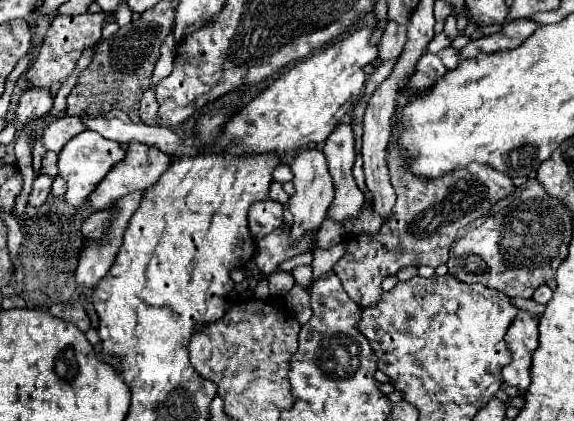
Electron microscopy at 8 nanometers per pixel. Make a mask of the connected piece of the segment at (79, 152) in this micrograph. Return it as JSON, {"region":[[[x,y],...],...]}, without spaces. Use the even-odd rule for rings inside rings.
{"region":[[[84,131],[80,135],[76,135],[74,139],[70,139],[64,149],[60,151],[60,159],[58,159],[58,175],[62,179],[66,179],[66,185],[68,185],[68,191],[66,191],[66,201],[72,205],[72,207],[84,207],[88,203],[88,197],[90,193],[98,187],[98,183],[106,177],[106,173],[118,165],[120,161],[124,159],[124,149],[110,141],[110,139],[104,139],[102,135],[94,133],[94,131]]]}

